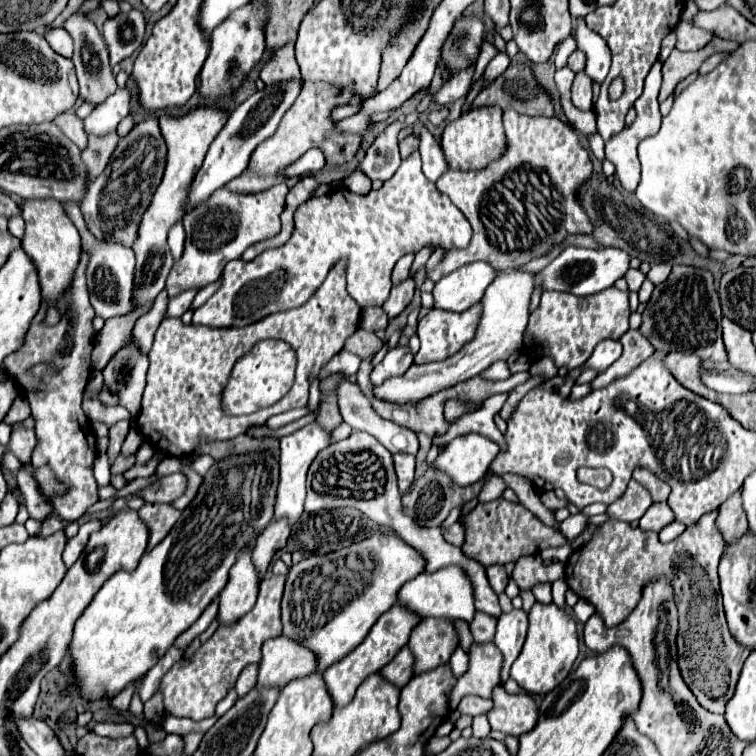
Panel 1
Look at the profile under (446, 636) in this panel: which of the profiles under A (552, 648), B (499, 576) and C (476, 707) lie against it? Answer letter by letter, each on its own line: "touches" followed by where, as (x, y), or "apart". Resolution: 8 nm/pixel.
A: apart
B: apart
C: apart

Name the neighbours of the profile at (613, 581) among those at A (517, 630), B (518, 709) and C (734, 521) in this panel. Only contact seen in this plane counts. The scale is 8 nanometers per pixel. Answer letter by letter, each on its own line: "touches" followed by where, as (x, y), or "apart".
A: apart
B: apart
C: touches (719, 528)

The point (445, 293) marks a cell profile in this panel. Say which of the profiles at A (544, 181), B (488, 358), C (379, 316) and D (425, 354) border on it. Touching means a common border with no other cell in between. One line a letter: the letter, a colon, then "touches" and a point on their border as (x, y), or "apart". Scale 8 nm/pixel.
A: touches (466, 265)
B: touches (486, 289)
C: apart
D: touches (456, 311)

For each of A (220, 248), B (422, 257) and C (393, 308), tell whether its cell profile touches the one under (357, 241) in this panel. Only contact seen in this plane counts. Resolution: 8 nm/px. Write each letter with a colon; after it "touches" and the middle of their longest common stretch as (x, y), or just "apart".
A: touches (227, 263)
B: touches (427, 245)
C: touches (387, 296)

